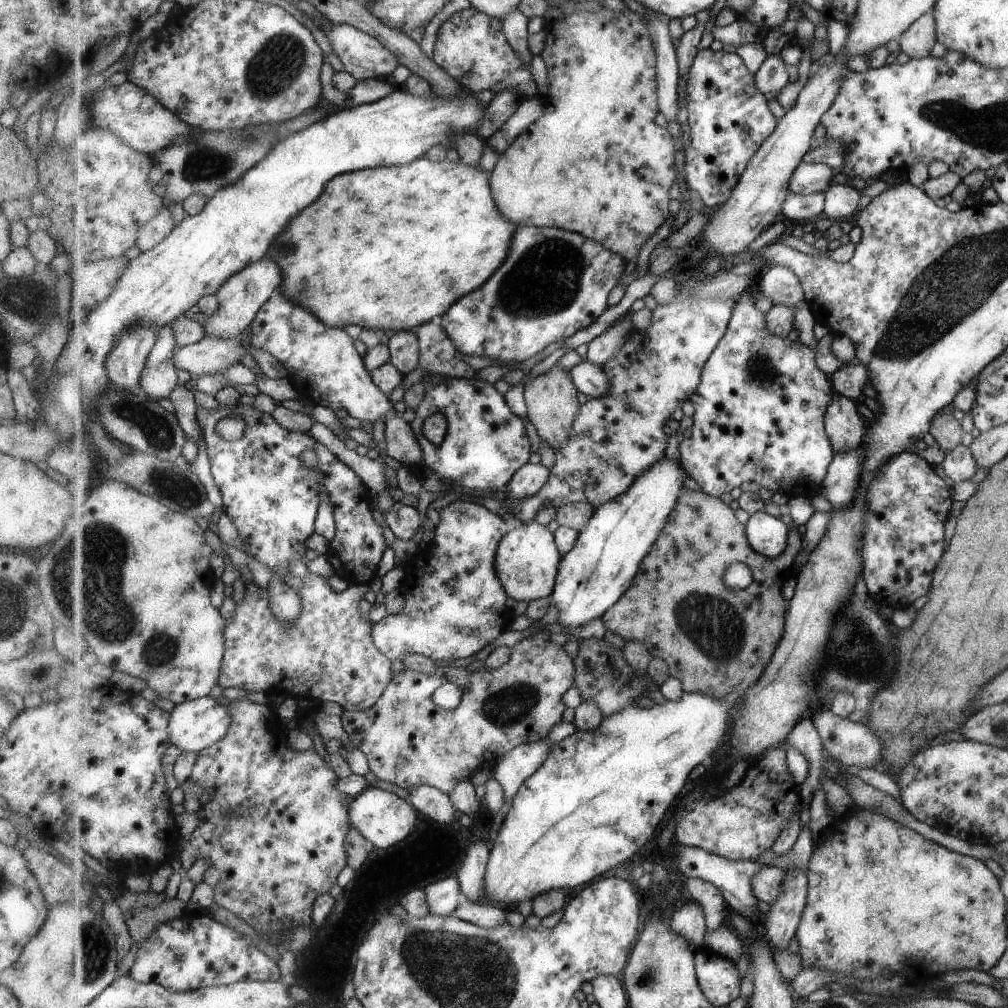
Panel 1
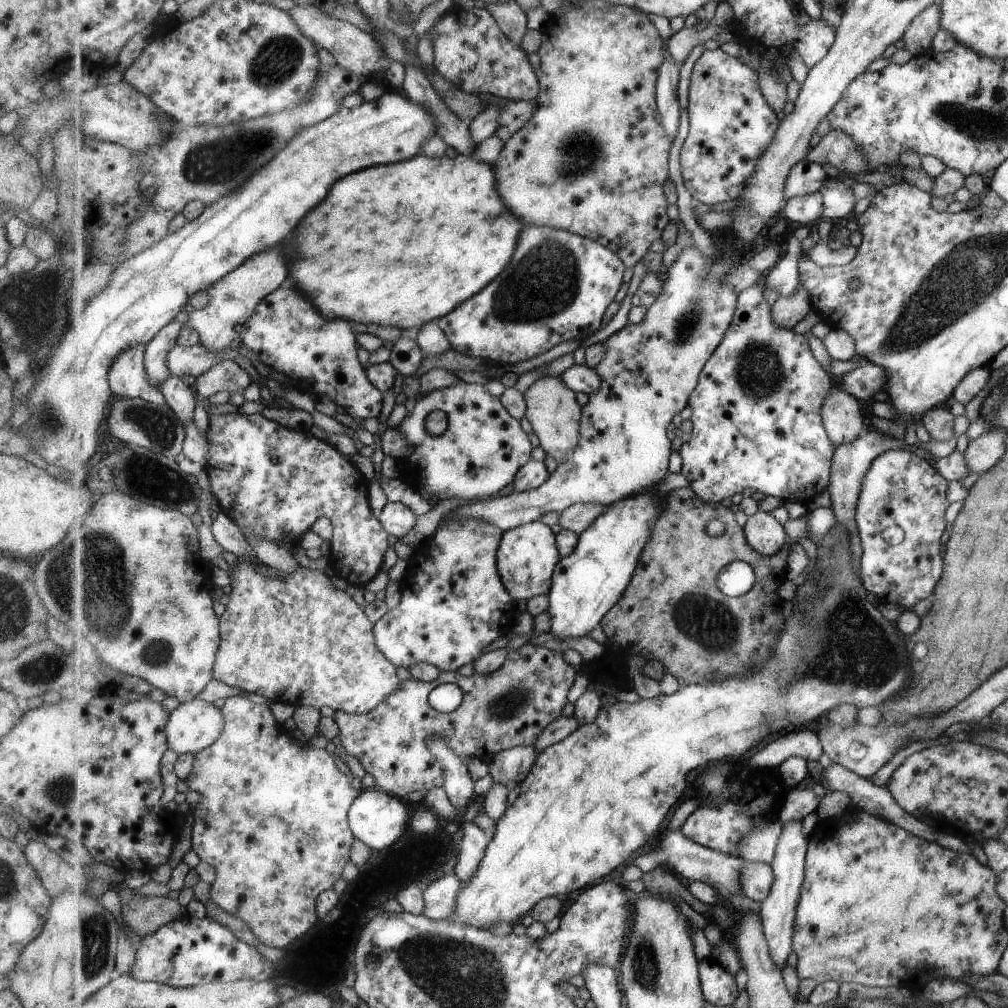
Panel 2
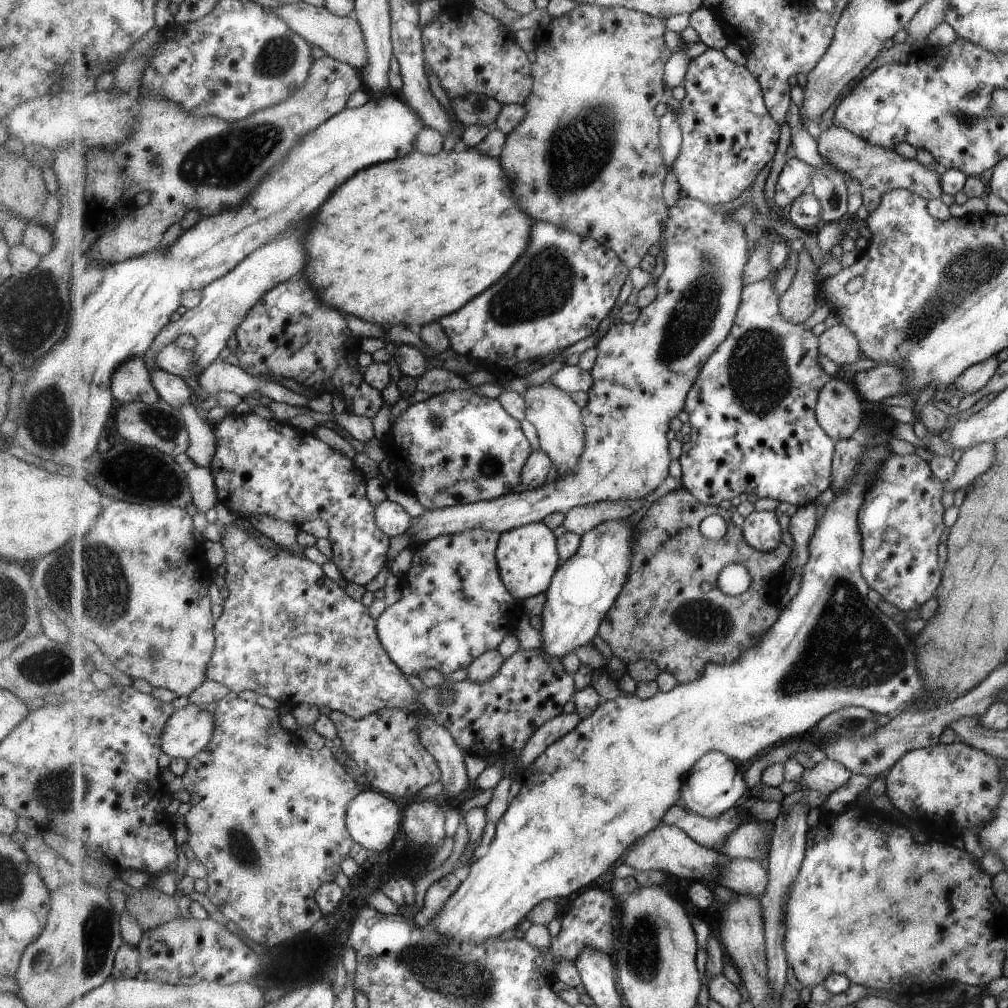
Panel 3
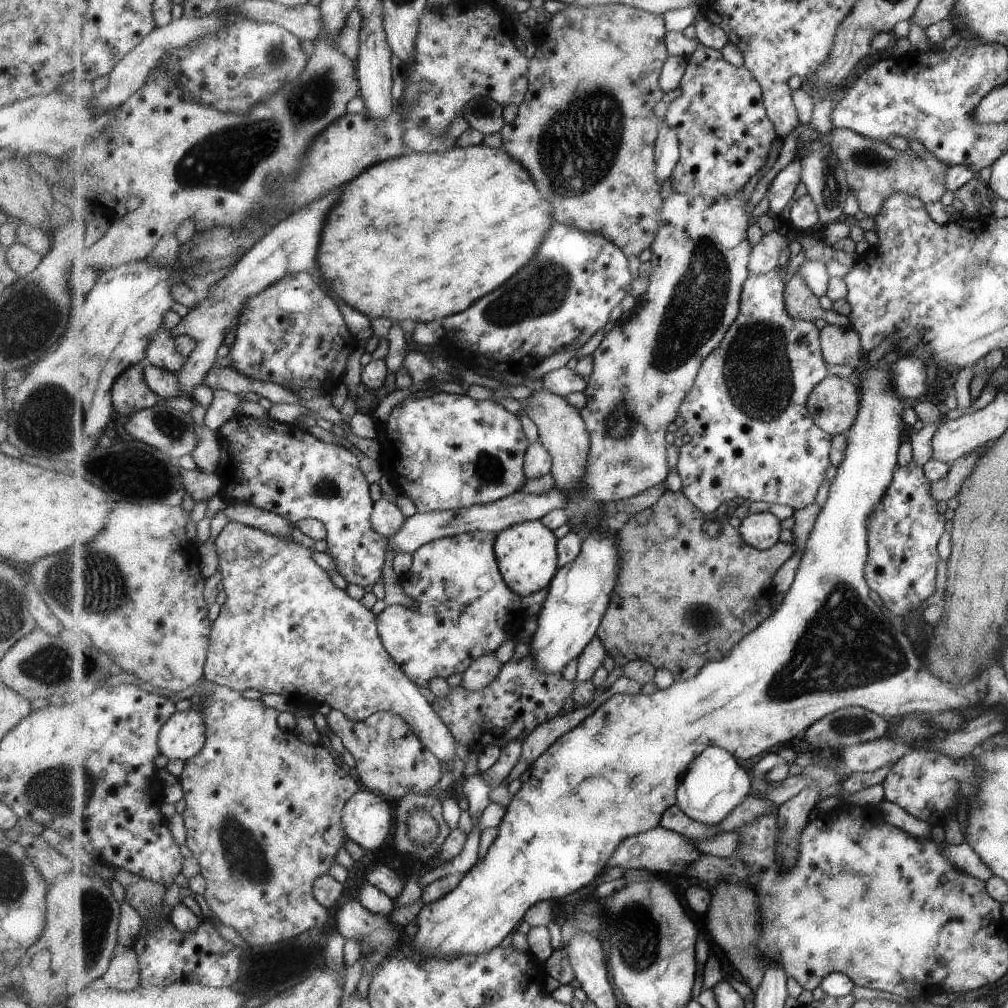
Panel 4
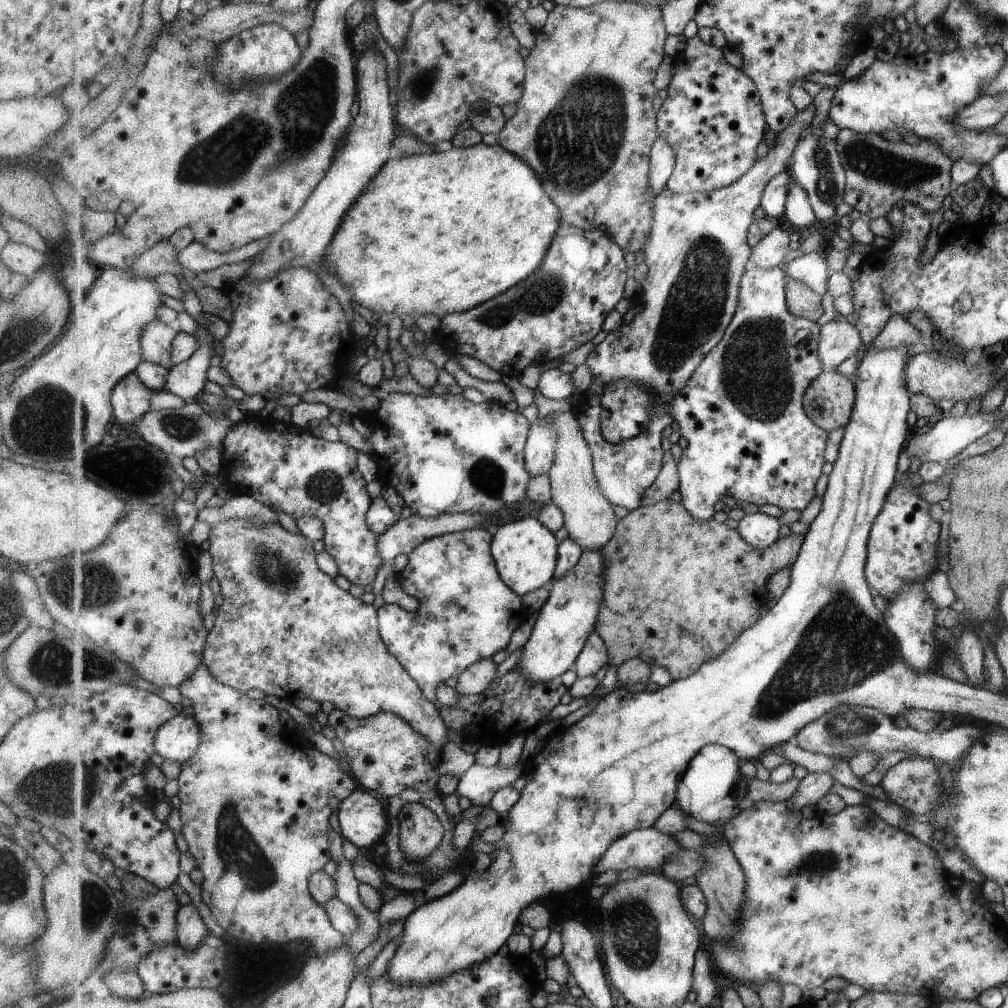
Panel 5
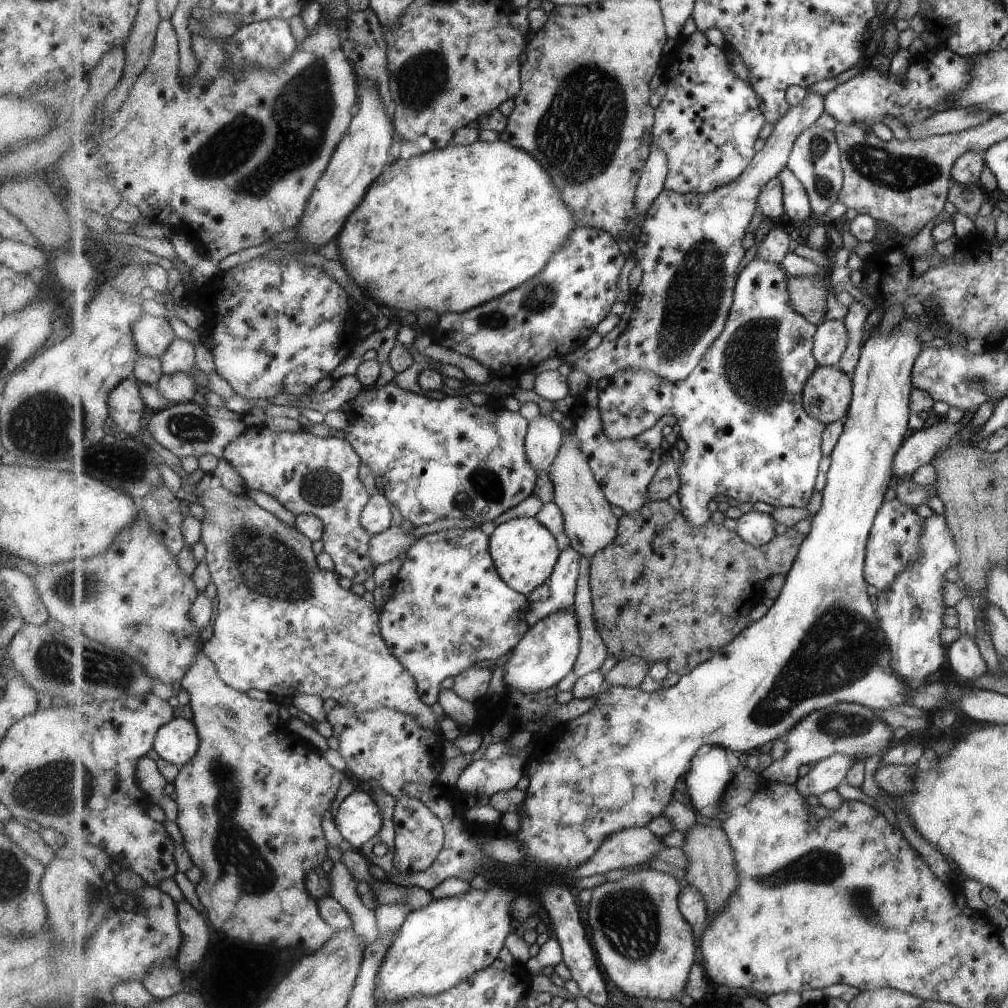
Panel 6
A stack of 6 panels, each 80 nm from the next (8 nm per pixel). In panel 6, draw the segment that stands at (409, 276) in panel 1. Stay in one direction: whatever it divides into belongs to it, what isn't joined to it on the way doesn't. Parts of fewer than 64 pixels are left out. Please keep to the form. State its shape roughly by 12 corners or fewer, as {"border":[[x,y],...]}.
{"border":[[499,138],[388,163],[337,238],[397,314],[462,313],[577,227]]}

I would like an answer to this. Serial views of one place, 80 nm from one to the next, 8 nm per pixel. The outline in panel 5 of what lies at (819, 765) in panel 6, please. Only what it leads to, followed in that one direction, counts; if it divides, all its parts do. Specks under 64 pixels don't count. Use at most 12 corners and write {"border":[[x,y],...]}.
{"border":[[809,773],[788,800],[791,811],[814,807],[835,782],[829,773]]}

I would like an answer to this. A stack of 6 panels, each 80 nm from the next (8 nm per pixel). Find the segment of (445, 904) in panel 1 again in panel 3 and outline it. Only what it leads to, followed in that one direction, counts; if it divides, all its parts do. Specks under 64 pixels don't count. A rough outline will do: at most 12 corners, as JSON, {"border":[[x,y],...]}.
{"border":[[455,870],[426,891],[424,905],[413,915],[417,926],[431,918],[461,886],[466,872]]}

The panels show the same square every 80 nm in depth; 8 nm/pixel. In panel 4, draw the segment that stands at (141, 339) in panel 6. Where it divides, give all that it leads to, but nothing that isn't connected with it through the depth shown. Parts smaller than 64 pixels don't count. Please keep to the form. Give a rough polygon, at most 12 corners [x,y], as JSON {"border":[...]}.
{"border":[[164,326],[147,347],[151,365],[178,373],[188,359]]}

